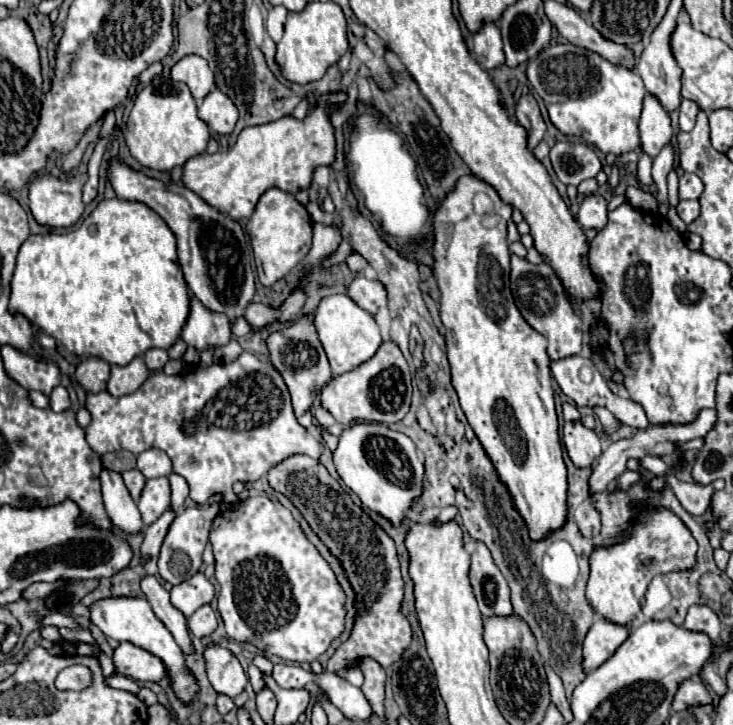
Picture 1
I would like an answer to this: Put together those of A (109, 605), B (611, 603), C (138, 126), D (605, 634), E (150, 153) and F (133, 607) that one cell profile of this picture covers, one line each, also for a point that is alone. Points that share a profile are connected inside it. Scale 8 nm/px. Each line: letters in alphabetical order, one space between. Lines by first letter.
A F
B
C E
D

